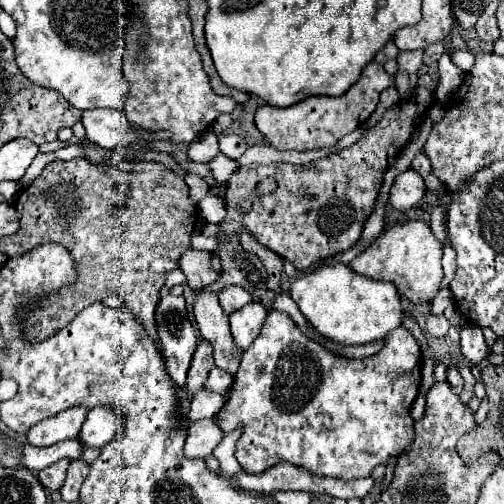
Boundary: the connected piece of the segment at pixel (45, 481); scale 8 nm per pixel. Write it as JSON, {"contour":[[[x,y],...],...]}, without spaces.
{"contour":[[[64,458],[64,460],[58,460],[58,462],[42,468],[38,472],[38,480],[42,482],[42,486],[48,490],[60,490],[64,484],[64,478],[66,478],[68,464],[70,464],[70,460]]]}

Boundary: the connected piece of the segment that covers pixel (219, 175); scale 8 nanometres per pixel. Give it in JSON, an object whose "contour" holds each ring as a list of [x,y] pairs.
{"contour":[[[218,154],[208,166],[210,166],[210,170],[218,182],[226,182],[232,176],[232,172],[238,170],[238,164],[234,160],[226,158],[224,154]]]}

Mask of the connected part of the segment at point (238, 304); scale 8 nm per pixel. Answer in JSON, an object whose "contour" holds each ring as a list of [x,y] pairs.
{"contour":[[[226,286],[224,290],[220,290],[218,298],[220,298],[220,306],[224,308],[226,314],[232,314],[252,302],[252,296],[240,286]]]}

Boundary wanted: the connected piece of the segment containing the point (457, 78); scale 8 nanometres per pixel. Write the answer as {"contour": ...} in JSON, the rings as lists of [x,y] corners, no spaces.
{"contour":[[[446,52],[438,60],[438,70],[440,70],[440,82],[436,86],[436,100],[442,102],[446,94],[454,92],[460,86],[460,82],[464,80],[464,72],[452,64],[450,54]]]}

